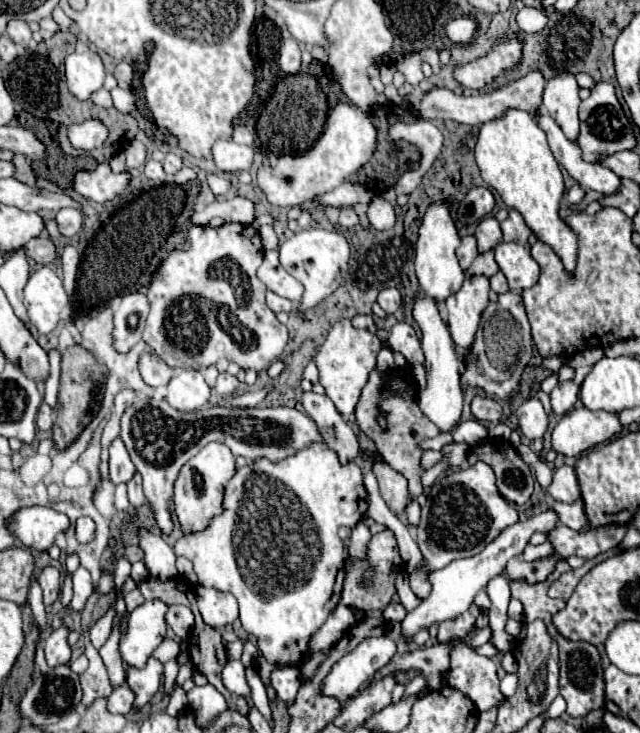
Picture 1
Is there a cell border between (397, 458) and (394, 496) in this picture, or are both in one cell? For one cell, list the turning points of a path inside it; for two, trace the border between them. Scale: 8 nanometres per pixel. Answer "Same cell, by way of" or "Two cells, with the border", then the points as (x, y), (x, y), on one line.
Two cells, with the border (373, 450), (381, 453), (385, 461), (393, 469), (396, 469), (407, 478), (410, 500)

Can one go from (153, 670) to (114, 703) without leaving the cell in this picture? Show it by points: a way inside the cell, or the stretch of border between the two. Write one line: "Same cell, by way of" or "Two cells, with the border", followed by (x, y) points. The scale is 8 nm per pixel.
Two cells, with the border (125, 685), (129, 687), (129, 689), (131, 689), (131, 691), (134, 693), (133, 710)

